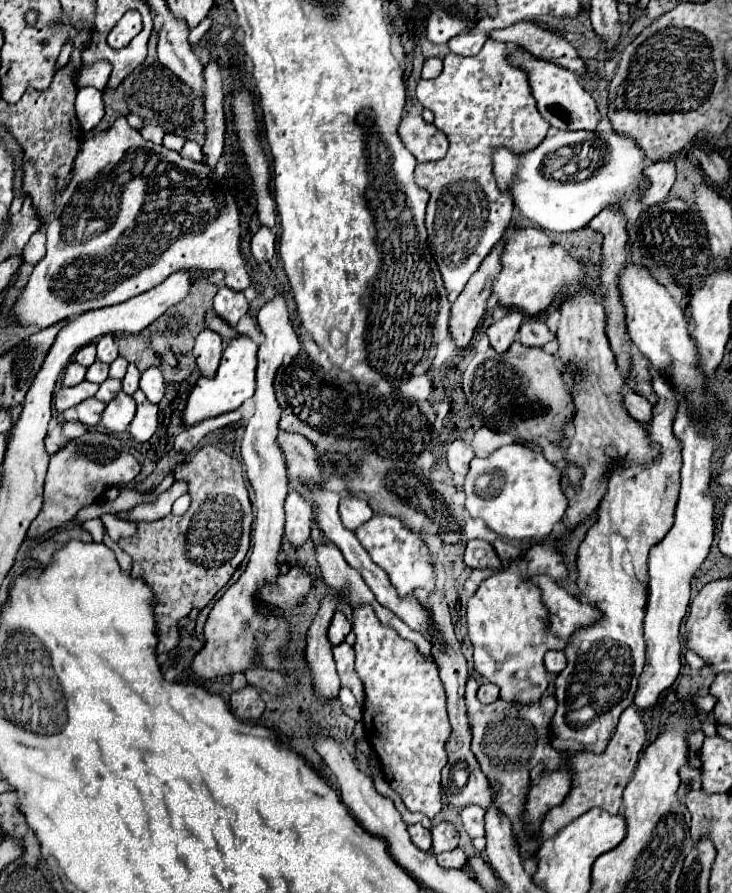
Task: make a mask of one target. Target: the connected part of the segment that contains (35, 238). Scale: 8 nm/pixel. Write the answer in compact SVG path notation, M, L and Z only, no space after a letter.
M38 229L38 231L30 237L30 241L28 241L22 257L24 257L26 263L36 265L36 263L44 257L44 253L46 253L46 233L44 233L44 229Z

